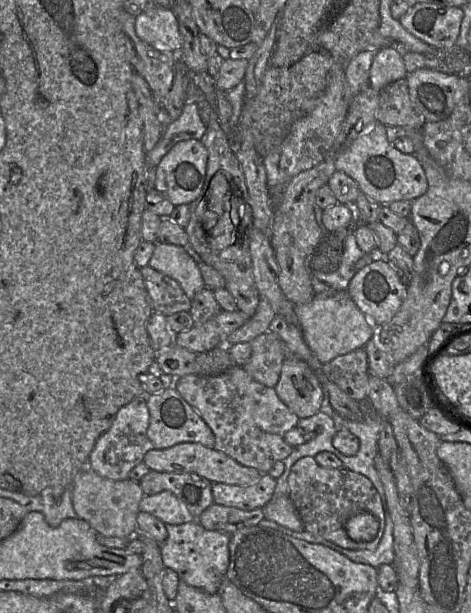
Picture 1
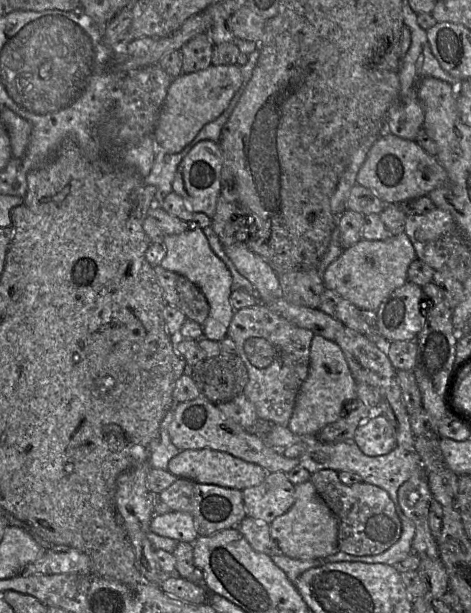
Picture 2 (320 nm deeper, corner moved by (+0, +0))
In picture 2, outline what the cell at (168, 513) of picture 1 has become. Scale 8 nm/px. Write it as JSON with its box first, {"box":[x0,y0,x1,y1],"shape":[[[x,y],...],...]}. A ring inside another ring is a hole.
{"box":[150,510,199,543],"shape":[[[171,510],[165,514],[154,515],[150,522],[150,530],[178,542],[193,543],[199,536],[193,517],[184,511]]]}

